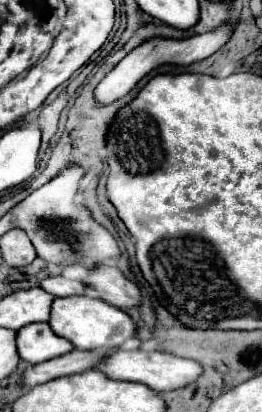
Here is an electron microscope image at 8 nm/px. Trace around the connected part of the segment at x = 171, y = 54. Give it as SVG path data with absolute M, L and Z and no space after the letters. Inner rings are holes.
M224 26L222 30L216 30L216 32L210 32L210 34L198 34L194 38L188 38L188 40L166 40L166 38L154 38L154 40L148 40L144 42L142 46L138 46L136 50L132 50L94 90L94 96L96 96L96 102L100 106L106 106L106 104L112 104L120 98L124 98L140 80L144 80L146 76L150 76L154 70L158 70L160 66L164 64L176 64L176 66L190 66L194 62L200 62L200 60L206 60L210 58L214 52L218 52L230 38L230 26Z

